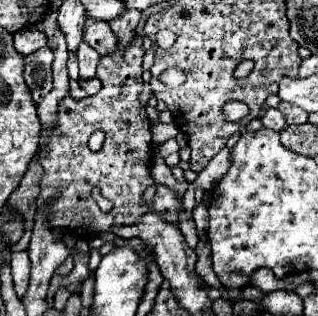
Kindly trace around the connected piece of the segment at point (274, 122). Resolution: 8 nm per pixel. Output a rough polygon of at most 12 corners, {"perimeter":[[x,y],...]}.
{"perimeter":[[267,107],[261,117],[263,127],[281,131],[287,127],[279,109]]}

